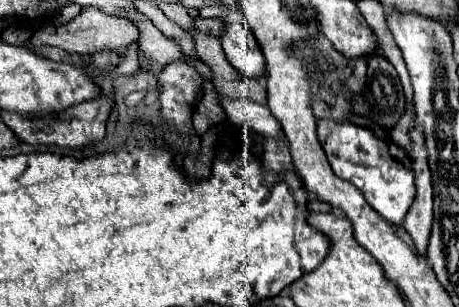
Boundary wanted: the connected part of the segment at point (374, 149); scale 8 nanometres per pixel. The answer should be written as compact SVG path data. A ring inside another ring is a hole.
M319 122L317 124L319 142L329 158L333 172L341 178L357 186L365 200L389 222L401 226L409 206L415 200L415 176L411 170L409 156L401 152L391 140L377 140L367 128L355 126L351 122Z

